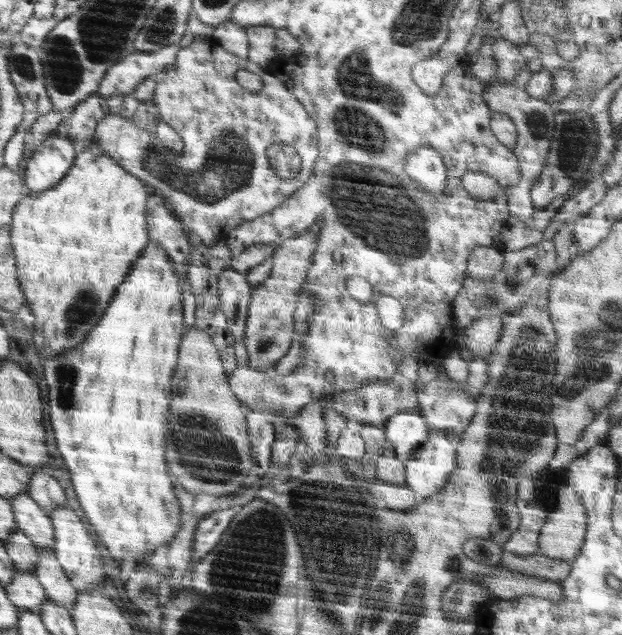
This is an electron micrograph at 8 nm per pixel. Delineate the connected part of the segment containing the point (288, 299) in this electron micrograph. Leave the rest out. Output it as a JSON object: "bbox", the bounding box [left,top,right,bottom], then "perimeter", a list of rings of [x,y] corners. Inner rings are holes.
{"bbox":[228,230,316,369],"perimeter":[[[309,230],[287,239],[279,245],[266,243],[247,247],[240,255],[229,258],[228,267],[245,275],[246,281],[254,287],[244,329],[244,345],[252,369],[268,369],[286,356],[295,335],[295,305],[307,281],[308,267],[316,251],[315,231]]]}

